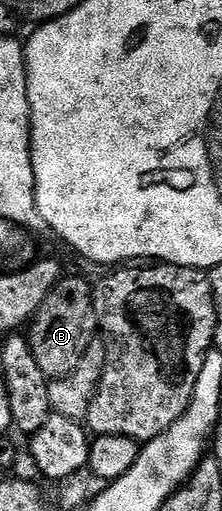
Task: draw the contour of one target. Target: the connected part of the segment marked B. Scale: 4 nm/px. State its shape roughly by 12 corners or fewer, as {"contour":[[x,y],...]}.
{"contour":[[63,275],[28,325],[48,381],[99,328],[91,281]]}

